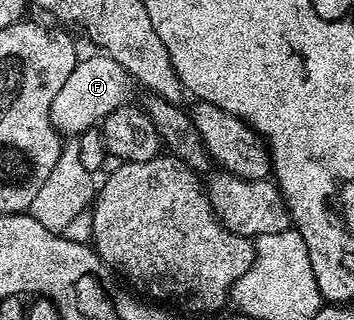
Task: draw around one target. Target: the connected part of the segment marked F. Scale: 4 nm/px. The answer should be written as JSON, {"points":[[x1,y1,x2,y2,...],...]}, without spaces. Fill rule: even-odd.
{"points":[[97,54,90,58,83,57,79,59,76,67,68,76,64,85,61,86,60,91,53,99,52,106,50,107,50,117,52,118,53,126,64,136,79,136,86,129,95,127,101,123,102,119,108,115,112,110,123,107,129,100,131,79,124,71,124,68,114,61,107,54]]}

